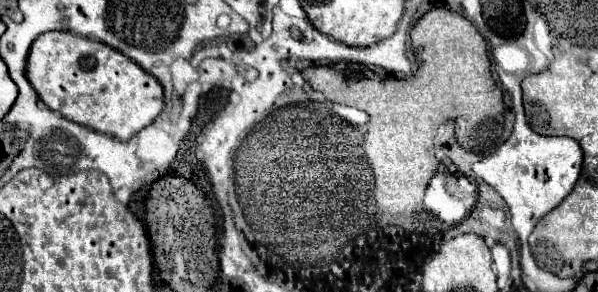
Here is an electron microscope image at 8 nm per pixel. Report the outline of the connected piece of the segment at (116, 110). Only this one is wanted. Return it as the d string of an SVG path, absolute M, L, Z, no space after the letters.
M48 31L48 33L42 33L32 43L26 77L36 89L36 93L40 95L40 99L52 111L60 111L66 119L80 125L88 125L100 133L108 133L120 141L128 141L140 129L150 125L164 109L162 85L154 75L140 69L130 57L108 47L106 43L78 37L76 33L68 33L68 31Z

